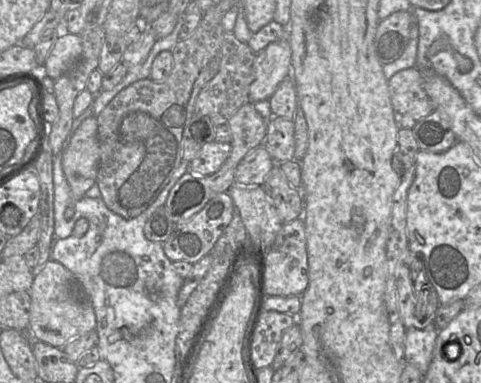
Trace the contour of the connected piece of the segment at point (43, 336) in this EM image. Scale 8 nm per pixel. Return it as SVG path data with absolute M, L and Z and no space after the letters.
M51 259L35 274L28 291L31 297L28 328L38 341L62 347L70 340L95 330L95 311L89 299L75 291L76 281L74 275L63 264Z

